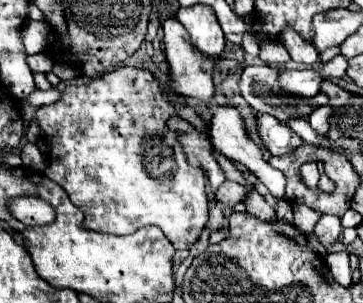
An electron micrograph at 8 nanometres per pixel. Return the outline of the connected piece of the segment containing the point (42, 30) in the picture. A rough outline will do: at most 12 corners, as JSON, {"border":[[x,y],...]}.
{"border":[[28,19],[22,41],[28,55],[50,43],[50,25]]}

